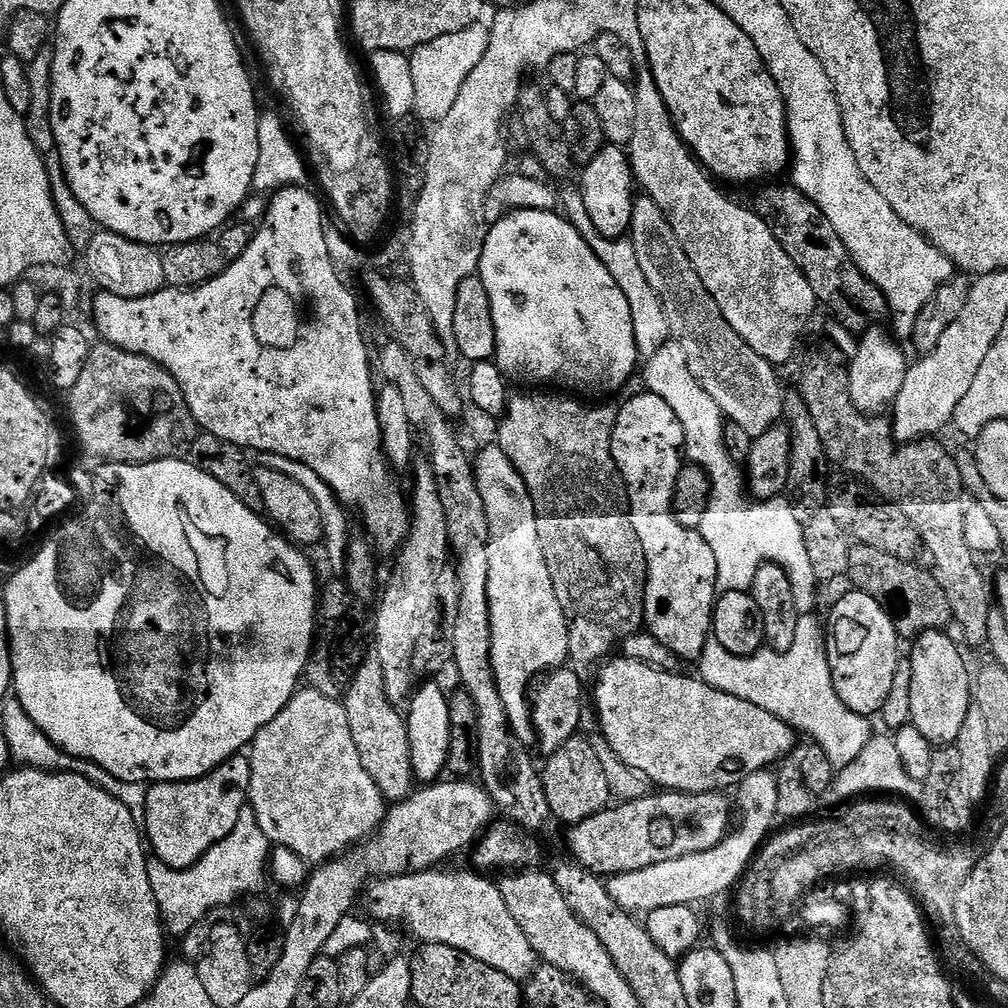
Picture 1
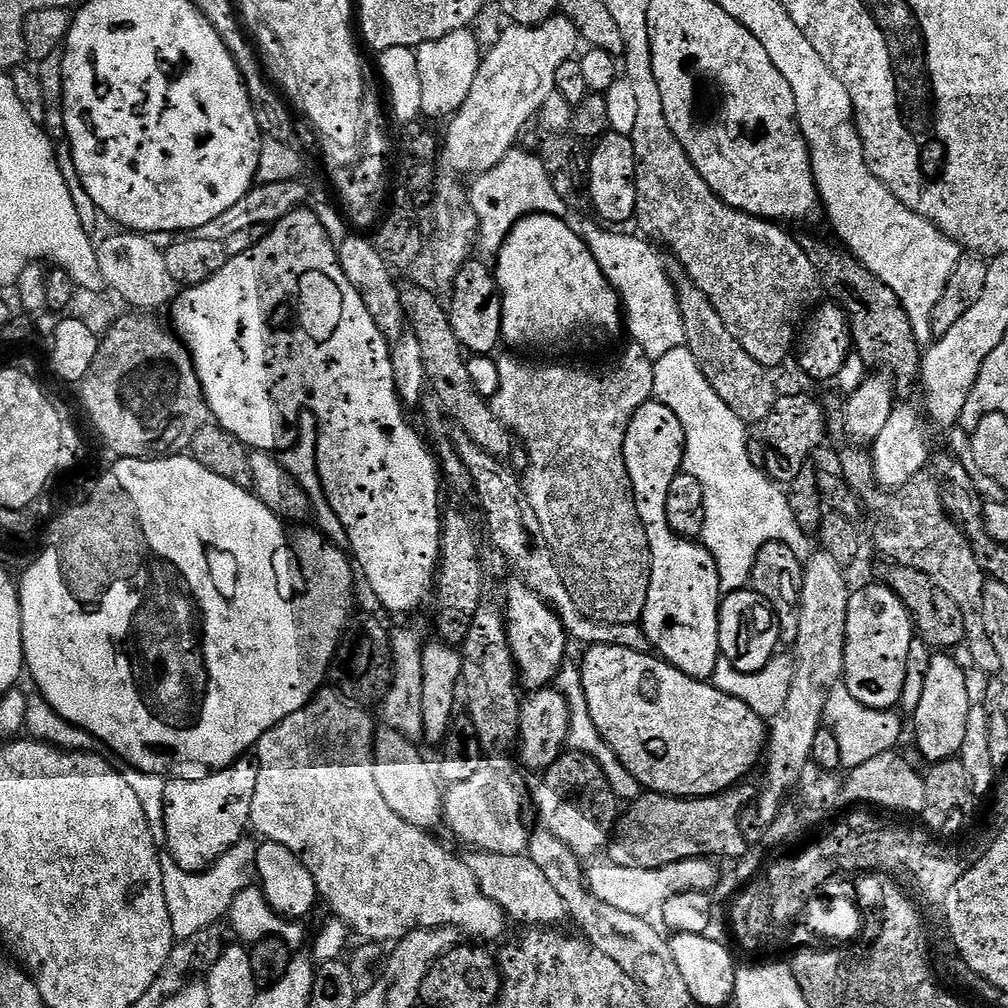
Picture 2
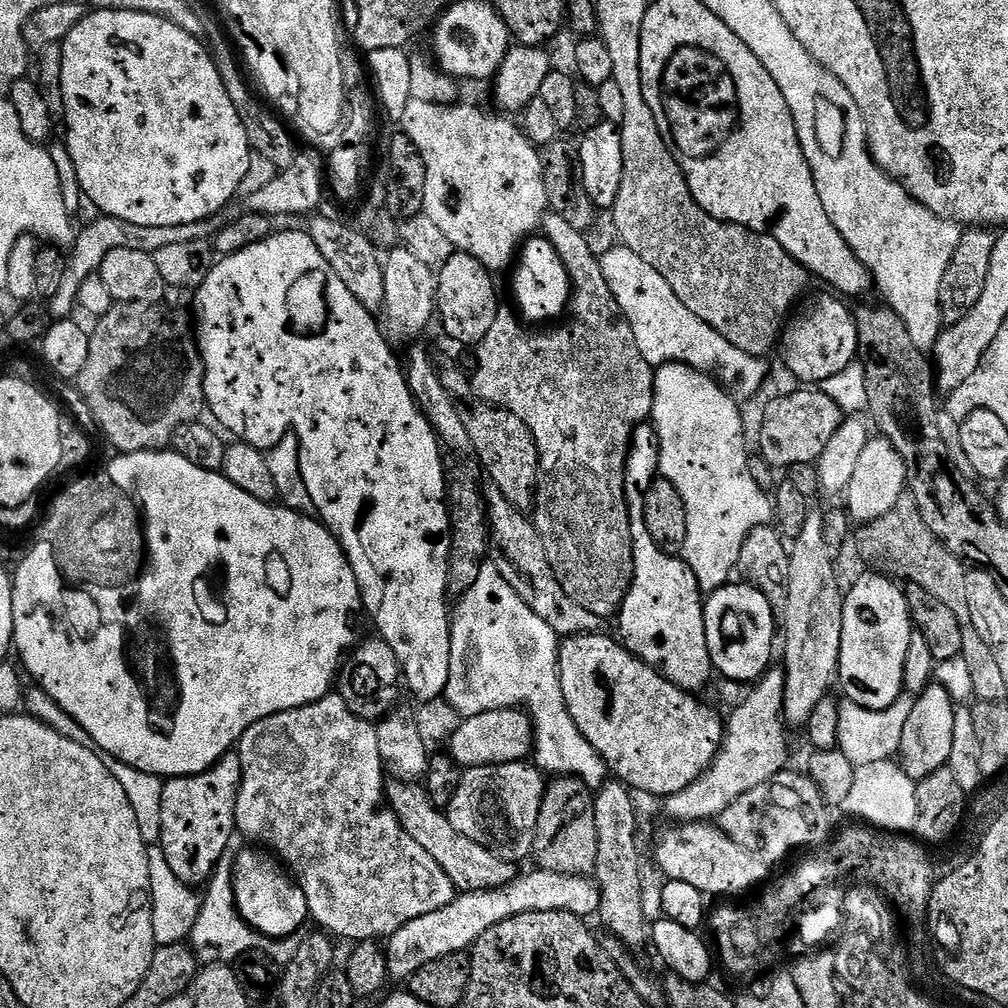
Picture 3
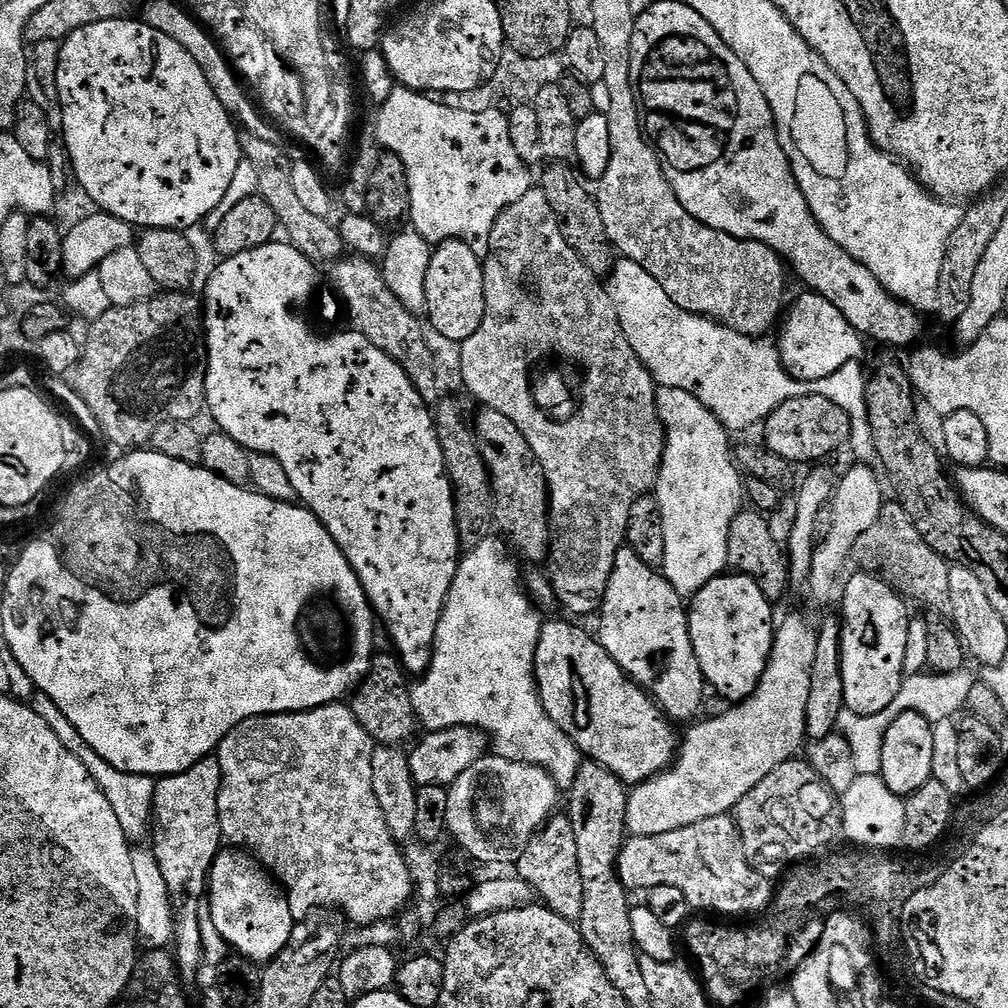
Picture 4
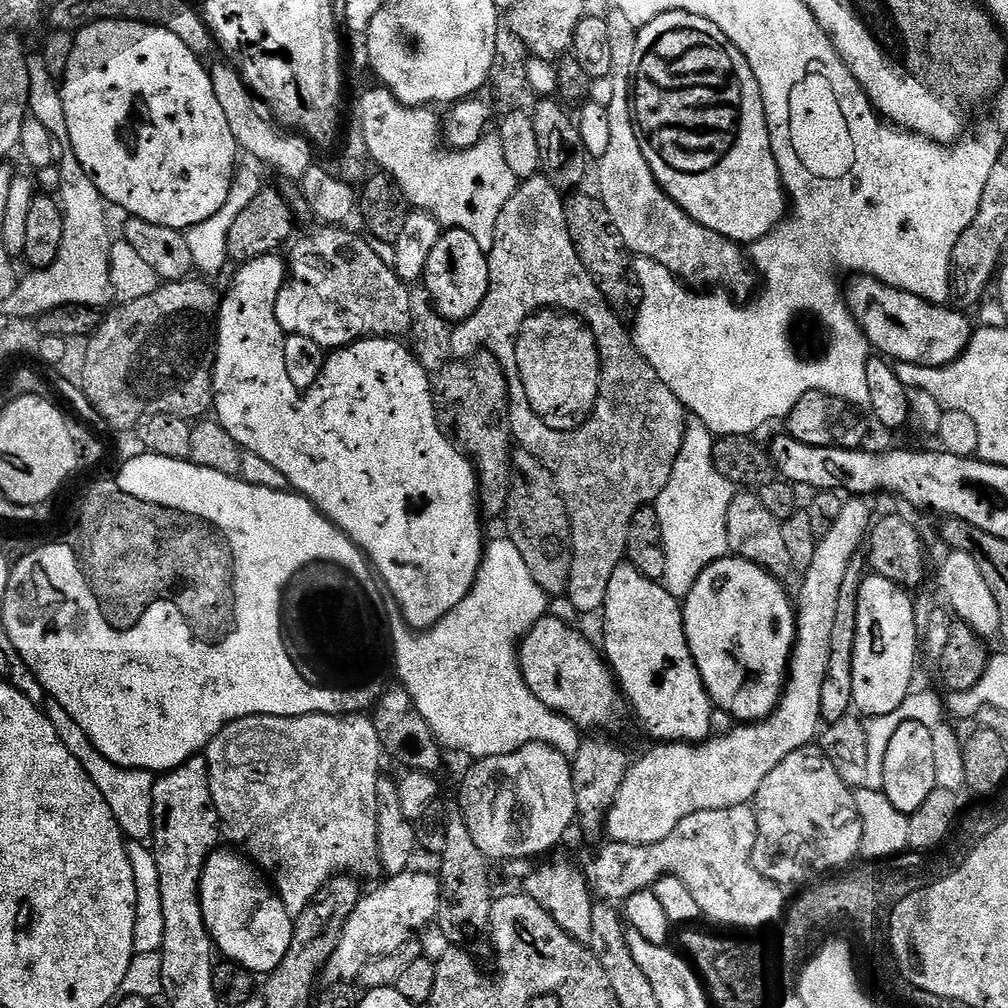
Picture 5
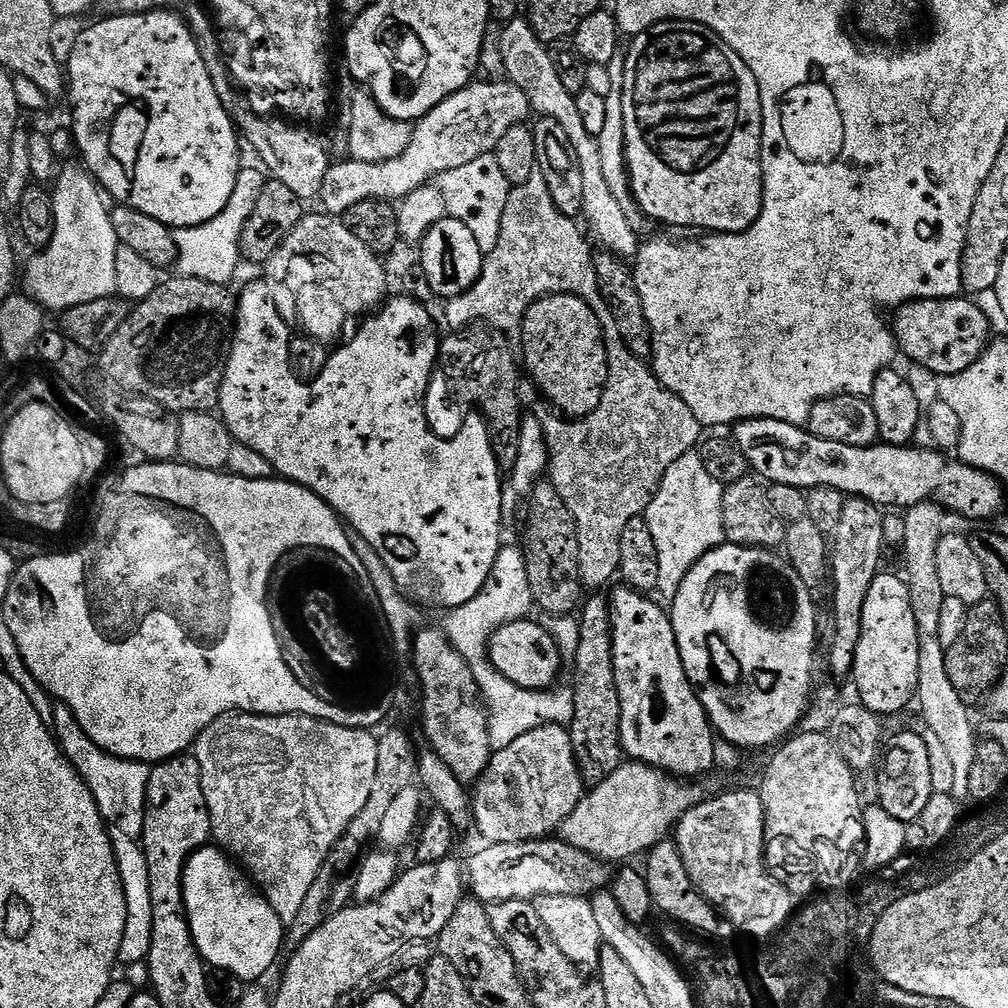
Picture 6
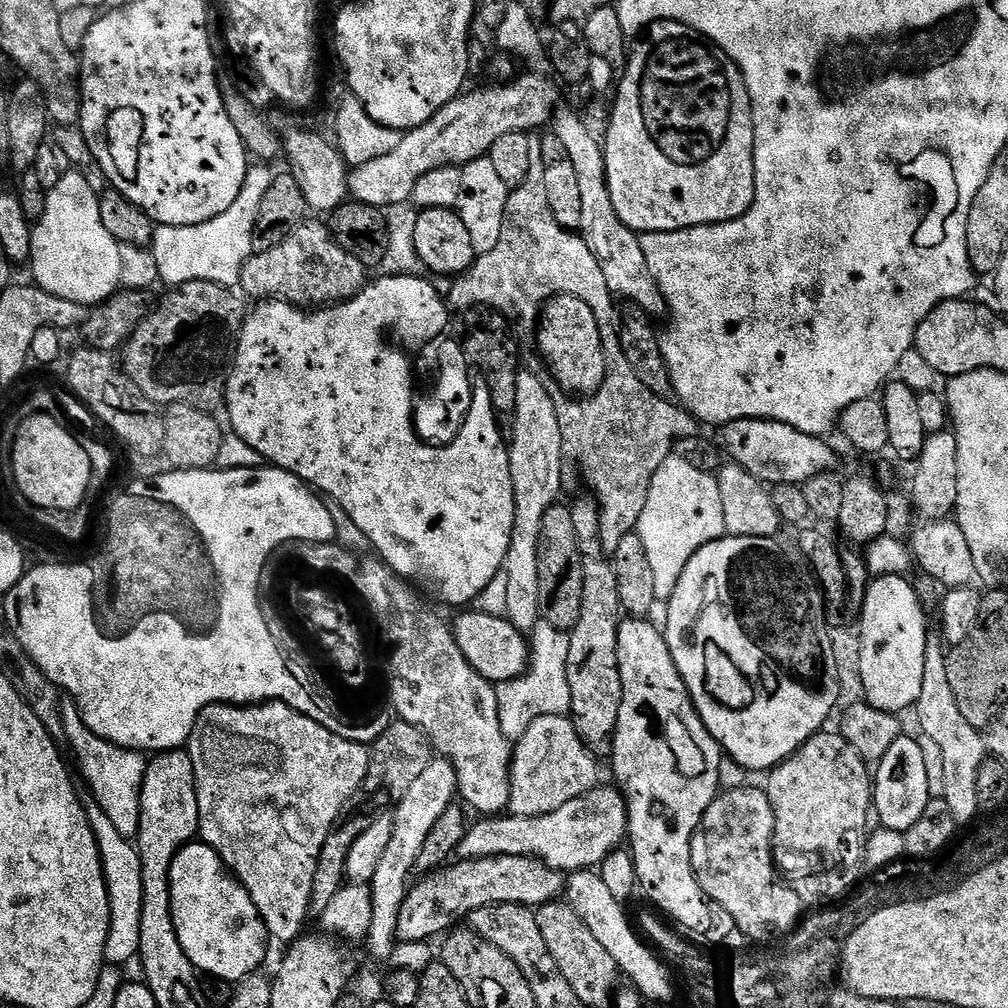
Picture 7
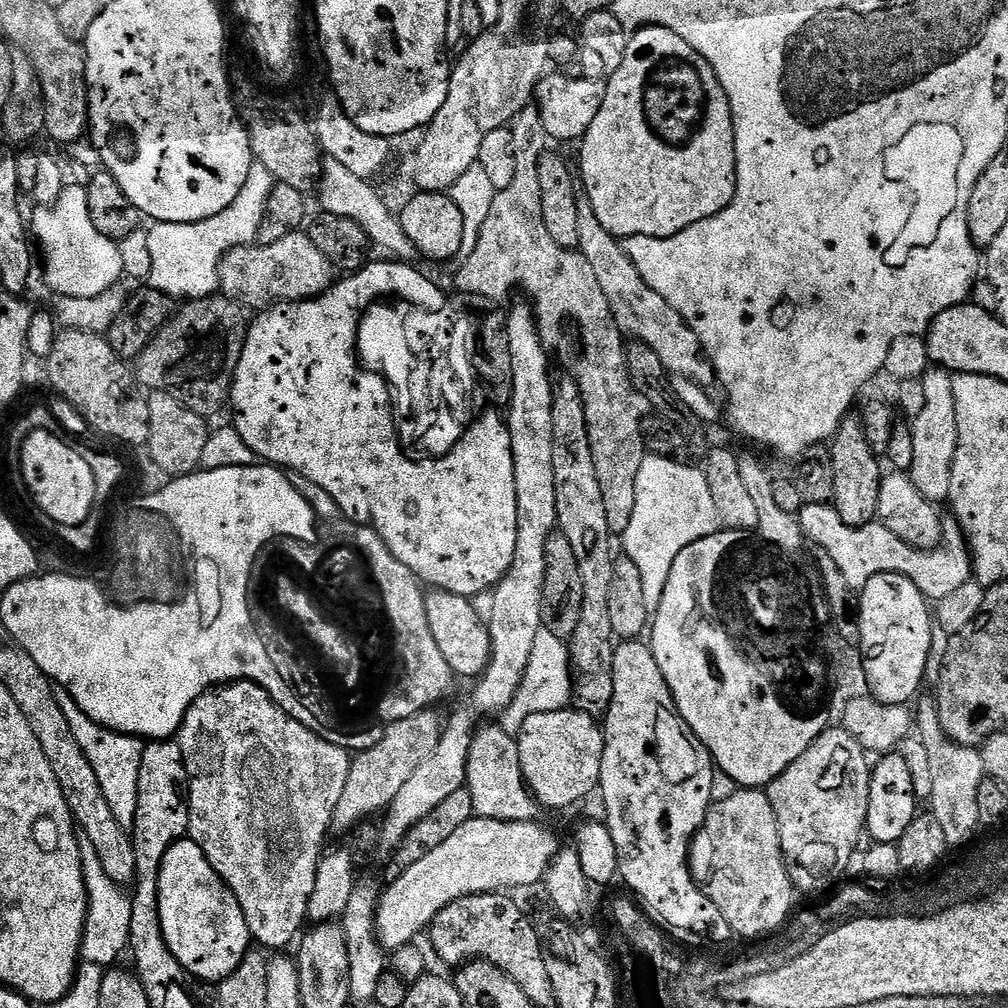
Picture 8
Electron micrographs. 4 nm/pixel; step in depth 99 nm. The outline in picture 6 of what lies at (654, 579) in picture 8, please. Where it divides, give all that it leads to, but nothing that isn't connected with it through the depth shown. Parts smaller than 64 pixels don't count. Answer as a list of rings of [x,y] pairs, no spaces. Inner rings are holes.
[[[695,451],[687,452],[670,466],[670,470],[666,470],[646,513],[648,529],[658,550],[658,592],[665,596],[665,601],[671,602],[678,594],[694,564],[725,543],[722,522],[724,490],[725,485],[710,476]]]

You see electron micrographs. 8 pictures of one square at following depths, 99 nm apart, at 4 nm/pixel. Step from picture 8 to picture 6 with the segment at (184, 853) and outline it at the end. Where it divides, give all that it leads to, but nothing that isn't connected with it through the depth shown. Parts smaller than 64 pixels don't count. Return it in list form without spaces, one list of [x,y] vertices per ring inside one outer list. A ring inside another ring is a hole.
[[[219,847],[200,848],[185,862],[184,909],[200,959],[240,980],[260,982],[285,947],[286,925],[274,914],[274,906]]]

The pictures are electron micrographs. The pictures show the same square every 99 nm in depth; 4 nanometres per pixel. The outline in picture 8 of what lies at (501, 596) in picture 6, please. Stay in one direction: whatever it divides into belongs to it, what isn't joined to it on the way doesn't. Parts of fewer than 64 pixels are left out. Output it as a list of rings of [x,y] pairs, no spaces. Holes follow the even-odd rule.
[[[541,628],[534,639],[533,653],[530,654],[529,665],[526,666],[525,676],[517,693],[508,708],[502,712],[502,727],[510,736],[519,737],[522,726],[530,714],[542,714],[569,707],[573,703],[572,691],[572,662],[570,648],[565,641],[555,637],[550,630]]]

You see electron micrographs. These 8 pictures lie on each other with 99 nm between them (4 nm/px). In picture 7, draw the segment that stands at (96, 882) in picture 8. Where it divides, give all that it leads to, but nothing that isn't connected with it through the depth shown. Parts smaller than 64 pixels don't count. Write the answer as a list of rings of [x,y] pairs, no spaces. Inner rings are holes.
[[[94,802],[87,805],[88,821],[98,844],[110,900],[110,932],[106,938],[105,961],[135,961],[140,955],[142,938],[142,862],[133,841],[122,838],[106,814]]]

